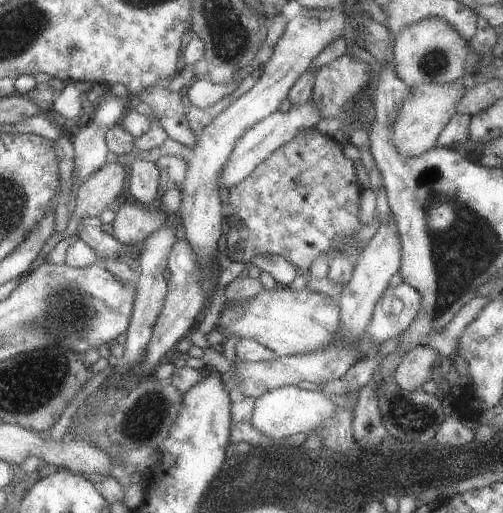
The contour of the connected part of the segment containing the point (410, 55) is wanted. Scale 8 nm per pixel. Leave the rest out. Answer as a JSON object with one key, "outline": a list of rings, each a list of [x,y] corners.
{"outline":[[[423,20],[413,26],[403,28],[393,42],[393,66],[395,74],[403,86],[415,88],[421,84],[453,84],[465,76],[463,58],[469,50],[469,44],[443,20]]]}

